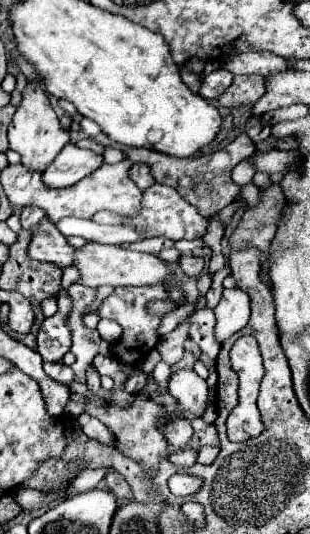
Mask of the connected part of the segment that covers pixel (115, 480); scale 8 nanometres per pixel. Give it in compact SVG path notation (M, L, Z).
M112 467L106 469L106 483L108 483L110 491L112 491L120 501L132 497L132 491L130 491L130 485L126 483L126 479L124 479L118 471L114 471Z

